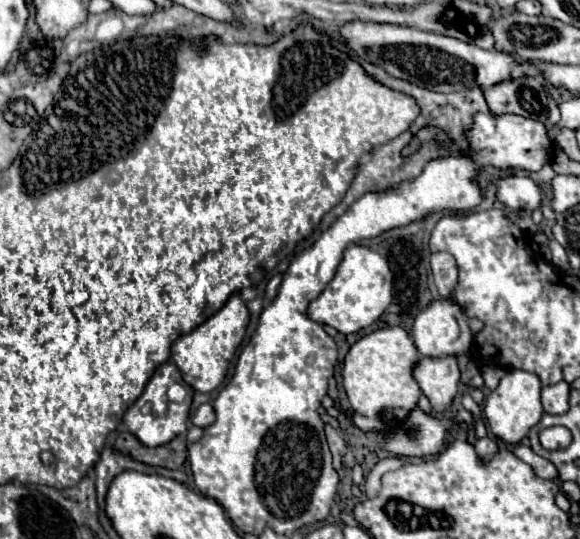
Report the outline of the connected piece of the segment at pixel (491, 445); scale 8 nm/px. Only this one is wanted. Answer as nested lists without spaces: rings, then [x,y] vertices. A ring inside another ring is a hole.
[[[482,438],[482,440],[478,440],[478,442],[474,444],[474,448],[476,448],[476,452],[478,452],[478,458],[484,460],[484,462],[488,462],[488,458],[492,458],[492,456],[496,454],[498,444],[496,444],[494,440],[490,440],[490,438]]]

